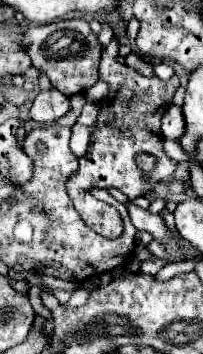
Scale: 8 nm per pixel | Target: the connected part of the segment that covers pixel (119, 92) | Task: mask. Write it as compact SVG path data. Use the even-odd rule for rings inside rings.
M112 39L110 45L104 47L104 55L100 61L100 79L110 83L110 93L106 99L98 103L100 117L96 123L96 133L90 143L90 149L84 157L78 159L80 167L70 179L66 181L66 191L80 213L92 211L92 187L116 187L130 195L130 199L144 195L154 189L156 183L166 181L172 177L176 169L176 161L168 159L162 149L162 135L160 135L160 121L164 111L170 107L174 91L178 89L178 77L174 75L170 81L162 81L158 77L144 77L118 61L118 41ZM142 151L152 153L158 157L158 165L152 171L150 181L142 177L142 171L136 167L134 157Z

